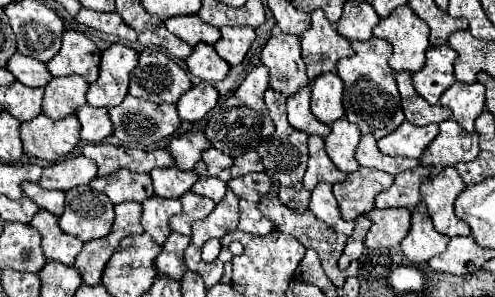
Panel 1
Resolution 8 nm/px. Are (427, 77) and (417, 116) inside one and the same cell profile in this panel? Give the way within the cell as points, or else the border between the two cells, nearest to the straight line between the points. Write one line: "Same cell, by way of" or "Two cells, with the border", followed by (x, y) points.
Two cells, with the border (412, 74), (412, 82), (416, 92), (428, 104), (432, 106), (439, 104)

